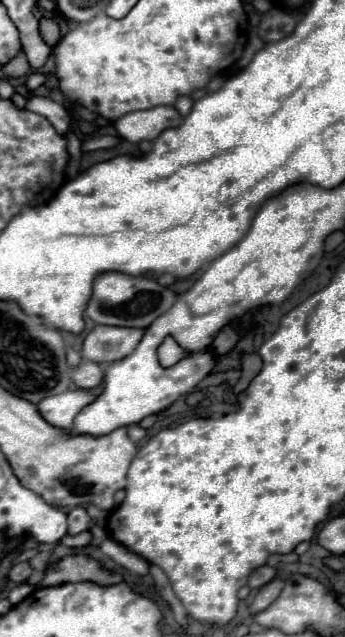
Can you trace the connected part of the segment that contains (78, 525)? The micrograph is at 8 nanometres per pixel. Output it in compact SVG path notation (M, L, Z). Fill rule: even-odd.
M77 506L77 508L73 508L71 512L69 512L69 516L67 516L69 520L69 528L67 528L67 534L71 534L71 536L75 536L75 534L81 534L81 532L85 532L85 530L91 530L93 526L95 526L95 522L89 518L89 514L87 514L87 510L85 508L81 508L81 506Z

